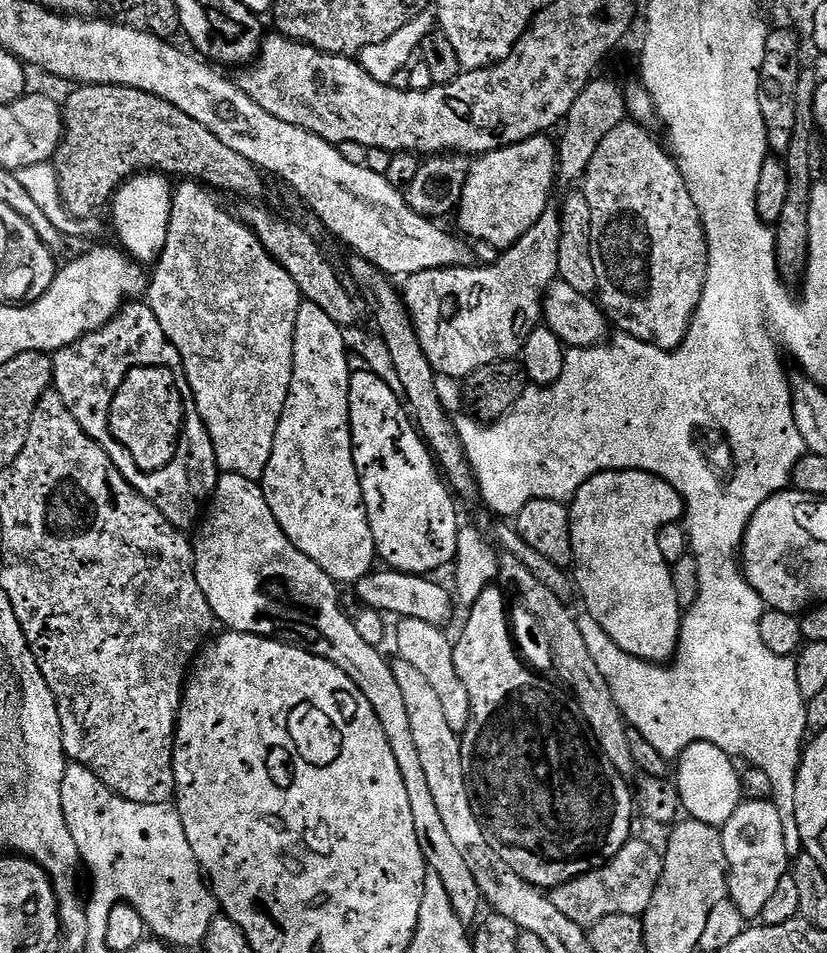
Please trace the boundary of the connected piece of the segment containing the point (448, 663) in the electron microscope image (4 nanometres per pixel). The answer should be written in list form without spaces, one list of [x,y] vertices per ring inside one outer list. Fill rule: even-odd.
[[[403,618],[400,624],[394,628],[394,636],[396,632],[396,648],[399,659],[410,662],[410,666],[414,666],[417,670],[422,670],[423,677],[426,682],[430,682],[430,686],[438,694],[438,699],[442,702],[442,711],[446,713],[446,722],[450,722],[450,730],[454,730],[458,734],[464,733],[470,718],[470,694],[466,694],[466,686],[462,686],[462,678],[458,678],[458,670],[454,666],[454,647],[453,641],[448,640],[448,636],[444,633],[443,627],[431,624],[430,622],[422,622],[418,618]]]

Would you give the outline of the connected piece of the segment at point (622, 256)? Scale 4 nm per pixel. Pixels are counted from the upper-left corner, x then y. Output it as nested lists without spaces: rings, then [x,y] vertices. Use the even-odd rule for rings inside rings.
[[[625,122],[614,126],[606,138],[602,138],[602,146],[598,146],[598,151],[594,153],[594,158],[590,158],[590,166],[582,181],[582,191],[586,202],[590,202],[592,211],[592,229],[590,238],[592,239],[592,253],[594,254],[594,271],[598,273],[598,303],[604,310],[605,316],[613,325],[621,328],[625,337],[641,340],[650,346],[658,346],[661,353],[671,352],[679,346],[686,338],[688,328],[692,325],[692,315],[696,312],[698,302],[704,293],[706,278],[708,277],[708,243],[704,237],[704,227],[700,221],[700,212],[696,209],[694,198],[690,198],[688,183],[684,180],[684,174],[680,170],[680,165],[666,151],[665,145],[655,140],[651,136],[649,129],[645,125],[635,122]]]

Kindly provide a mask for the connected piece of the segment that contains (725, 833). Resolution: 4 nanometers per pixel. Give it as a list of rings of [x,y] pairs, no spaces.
[[[769,800],[741,801],[738,810],[721,827],[721,840],[724,863],[728,867],[728,898],[737,906],[745,921],[755,921],[790,868],[776,804]]]

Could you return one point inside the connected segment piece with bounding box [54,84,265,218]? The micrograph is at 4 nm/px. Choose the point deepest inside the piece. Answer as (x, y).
(111, 133)

